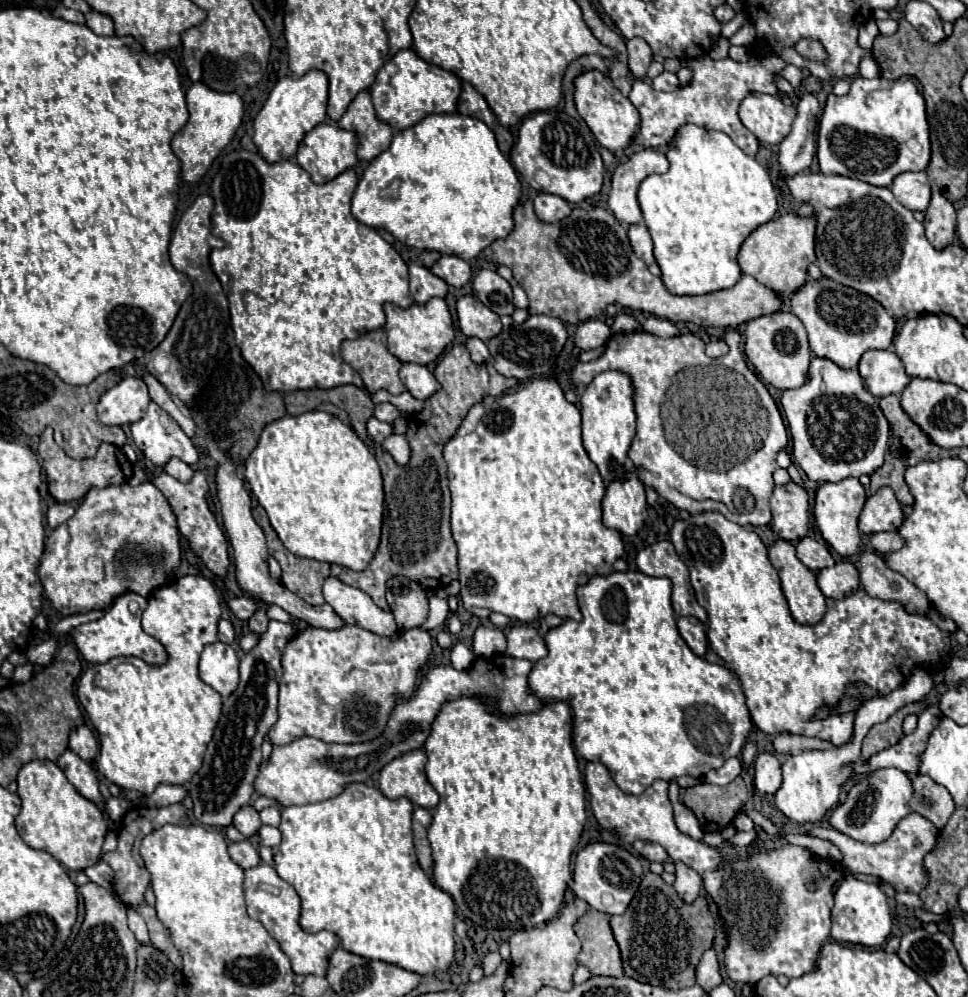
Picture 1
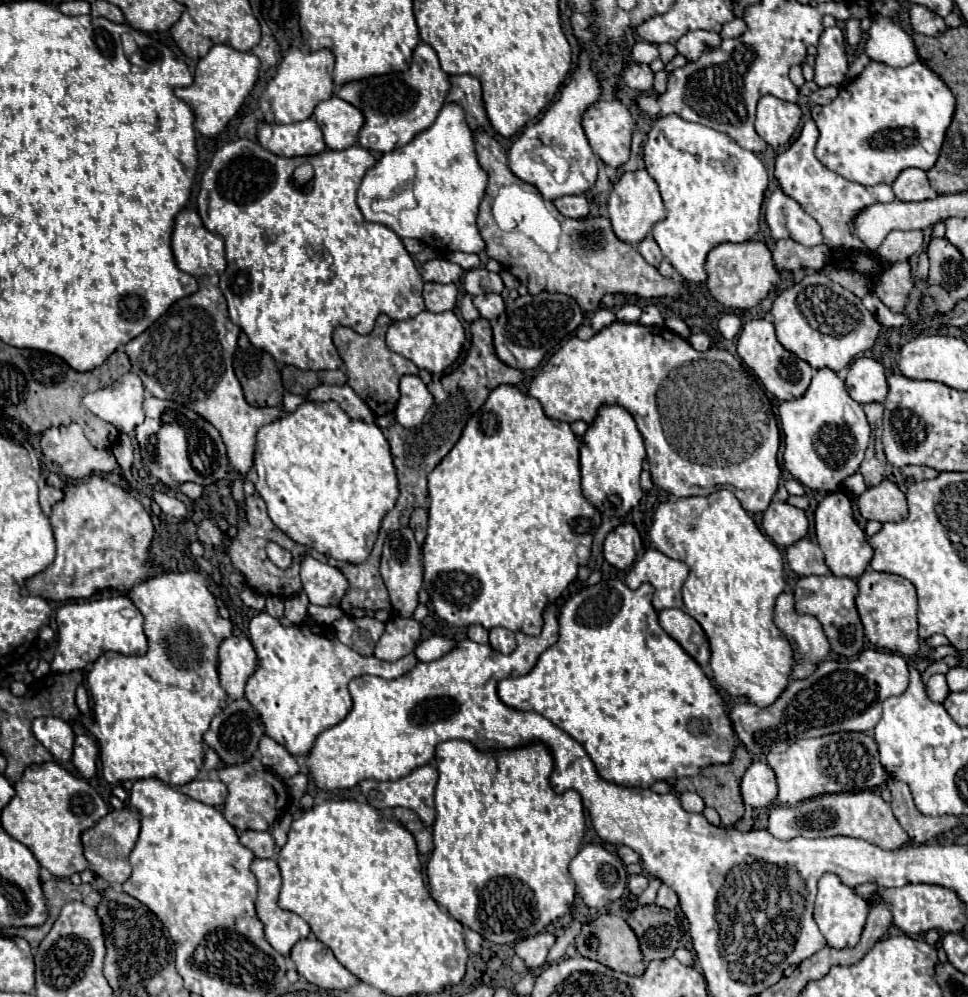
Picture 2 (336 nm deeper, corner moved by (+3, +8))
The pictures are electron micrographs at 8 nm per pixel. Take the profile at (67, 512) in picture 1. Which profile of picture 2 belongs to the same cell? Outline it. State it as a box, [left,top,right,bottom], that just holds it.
[40,484,62,516]

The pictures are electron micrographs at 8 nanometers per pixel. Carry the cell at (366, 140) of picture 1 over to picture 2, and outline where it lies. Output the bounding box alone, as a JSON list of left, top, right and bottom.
[314,96,364,150]

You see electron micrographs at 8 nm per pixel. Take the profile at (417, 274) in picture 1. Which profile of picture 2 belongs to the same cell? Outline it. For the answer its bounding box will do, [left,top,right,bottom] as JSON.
[422,282,458,312]

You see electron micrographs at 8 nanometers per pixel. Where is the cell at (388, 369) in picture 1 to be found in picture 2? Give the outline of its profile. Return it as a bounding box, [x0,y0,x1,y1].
[334,314,420,416]

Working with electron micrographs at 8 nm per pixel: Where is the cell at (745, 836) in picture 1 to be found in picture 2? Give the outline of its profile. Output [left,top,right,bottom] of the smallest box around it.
[766,792,908,850]

